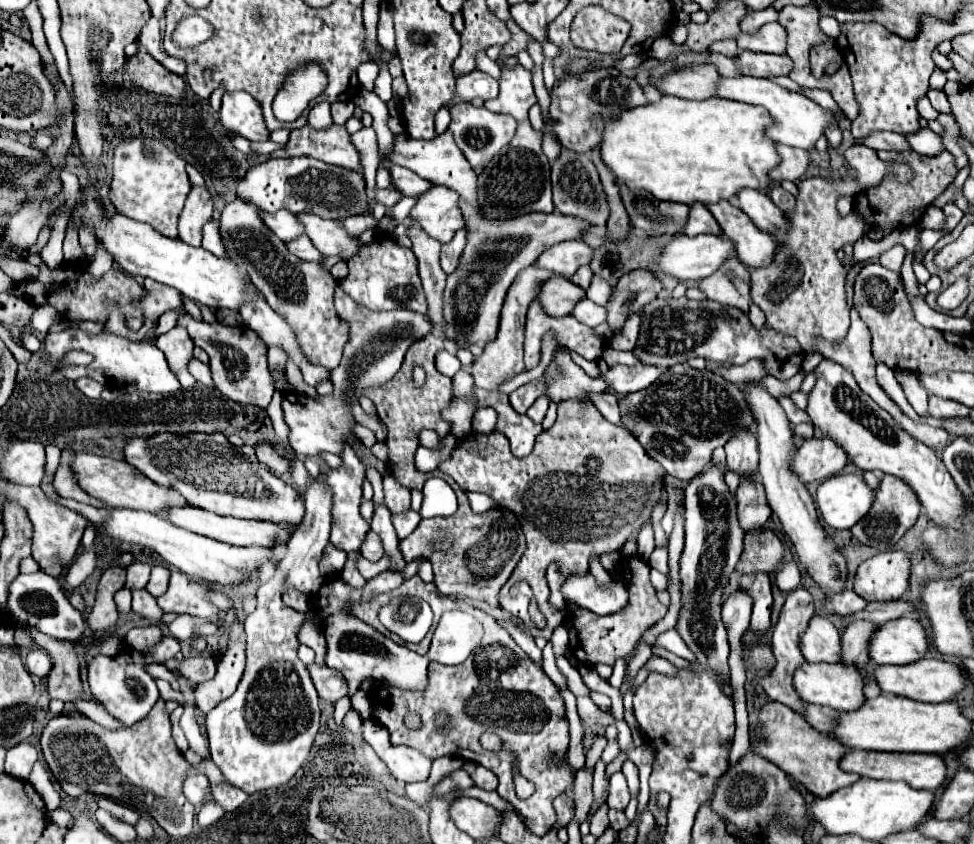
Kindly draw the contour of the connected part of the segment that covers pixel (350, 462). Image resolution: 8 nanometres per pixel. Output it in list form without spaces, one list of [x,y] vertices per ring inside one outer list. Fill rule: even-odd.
[[[348,444],[344,448],[344,452],[340,454],[344,460],[344,466],[338,470],[330,470],[330,476],[326,476],[326,482],[330,484],[332,492],[334,492],[334,508],[332,508],[332,544],[338,550],[344,552],[360,552],[362,542],[366,540],[366,534],[370,530],[370,524],[360,516],[360,502],[362,502],[362,482],[366,478],[366,468],[364,464],[358,460],[356,452],[352,450],[352,446]]]

